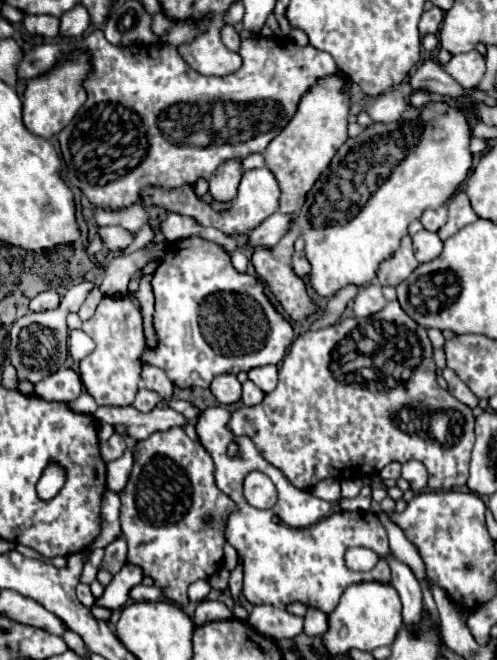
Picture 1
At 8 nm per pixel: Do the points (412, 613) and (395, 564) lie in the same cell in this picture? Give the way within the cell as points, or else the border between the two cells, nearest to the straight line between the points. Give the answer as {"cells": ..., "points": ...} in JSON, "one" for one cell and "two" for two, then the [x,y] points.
{"cells":"one","points":[[415,592]]}

